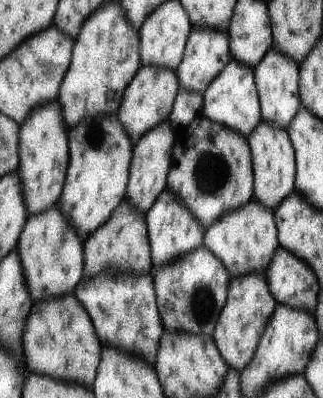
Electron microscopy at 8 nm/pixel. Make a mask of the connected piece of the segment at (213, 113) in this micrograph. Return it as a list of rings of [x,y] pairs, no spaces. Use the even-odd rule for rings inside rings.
[[[233,59],[229,60],[227,66],[217,74],[217,78],[213,78],[213,82],[207,86],[207,90],[203,93],[203,106],[200,115],[209,118],[211,122],[227,126],[229,130],[235,130],[237,134],[248,138],[262,121],[253,68],[249,68],[241,62],[235,62]]]

